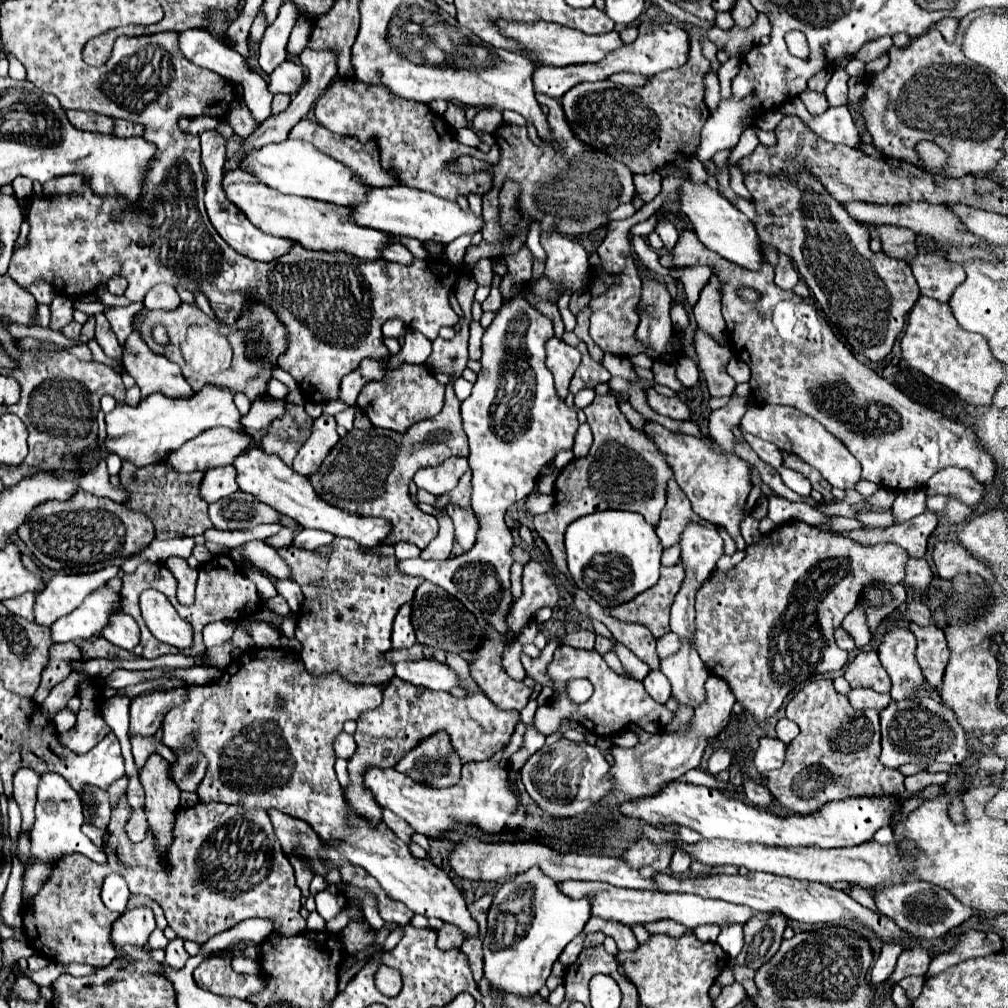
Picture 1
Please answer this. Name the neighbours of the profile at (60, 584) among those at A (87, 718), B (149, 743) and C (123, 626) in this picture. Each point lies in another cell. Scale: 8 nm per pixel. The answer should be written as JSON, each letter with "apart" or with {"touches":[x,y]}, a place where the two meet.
{"A":"apart","B":"apart","C":"apart"}

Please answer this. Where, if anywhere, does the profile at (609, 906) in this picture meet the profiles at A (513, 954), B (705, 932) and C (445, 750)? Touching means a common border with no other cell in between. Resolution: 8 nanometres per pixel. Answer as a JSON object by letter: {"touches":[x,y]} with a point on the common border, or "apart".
{"A":{"touches":[576,898]},"B":{"touches":[707,924]},"C":"apart"}

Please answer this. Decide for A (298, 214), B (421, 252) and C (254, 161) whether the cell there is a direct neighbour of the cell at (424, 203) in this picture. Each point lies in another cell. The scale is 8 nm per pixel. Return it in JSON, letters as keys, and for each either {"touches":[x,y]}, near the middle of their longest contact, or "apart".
{"A":{"touches":[368,226]},"B":{"touches":[412,238]},"C":{"touches":[365,199]}}

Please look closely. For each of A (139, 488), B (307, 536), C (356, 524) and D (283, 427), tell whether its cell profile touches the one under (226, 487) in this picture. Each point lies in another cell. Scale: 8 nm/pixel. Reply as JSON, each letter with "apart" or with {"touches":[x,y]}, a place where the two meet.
{"A":{"touches":[199,489]},"B":"apart","C":{"touches":[235,476]},"D":"apart"}

